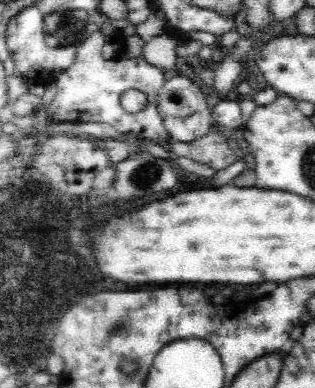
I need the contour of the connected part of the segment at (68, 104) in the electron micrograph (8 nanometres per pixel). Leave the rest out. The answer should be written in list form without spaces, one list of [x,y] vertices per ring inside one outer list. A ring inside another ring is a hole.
[[[99,31],[91,33],[75,51],[72,65],[57,79],[57,95],[49,107],[48,119],[58,123],[104,123],[114,127],[118,133],[154,141],[157,144],[170,142],[171,136],[157,110],[156,96],[166,83],[164,71],[153,66],[139,55],[115,59],[102,56],[105,38]],[[128,89],[141,91],[145,95],[145,106],[140,111],[126,111],[121,104],[122,93]]]

